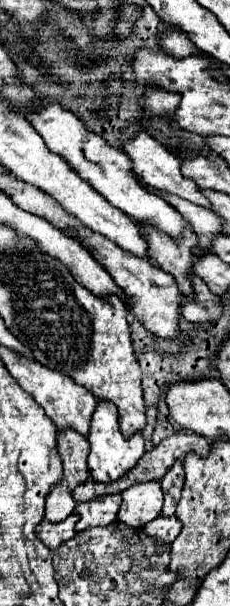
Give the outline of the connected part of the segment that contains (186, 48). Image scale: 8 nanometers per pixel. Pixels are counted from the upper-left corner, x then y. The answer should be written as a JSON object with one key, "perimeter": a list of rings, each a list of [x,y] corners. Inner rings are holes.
{"perimeter":[[[169,29],[167,33],[161,35],[159,39],[161,49],[165,49],[167,53],[171,53],[173,57],[187,57],[187,55],[197,55],[199,51],[193,47],[193,43],[189,43],[187,35],[183,31],[177,29]]]}

